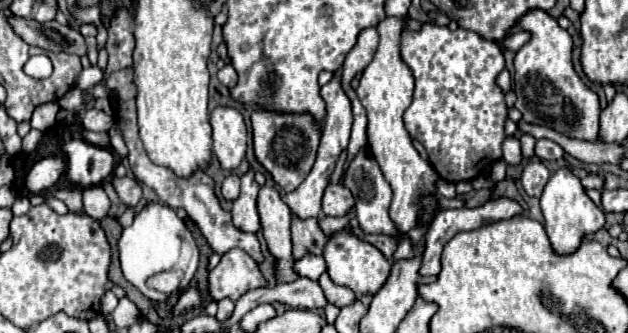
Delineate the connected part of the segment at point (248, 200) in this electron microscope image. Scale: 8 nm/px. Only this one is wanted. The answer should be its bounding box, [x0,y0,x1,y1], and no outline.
[232,172,260,232]

